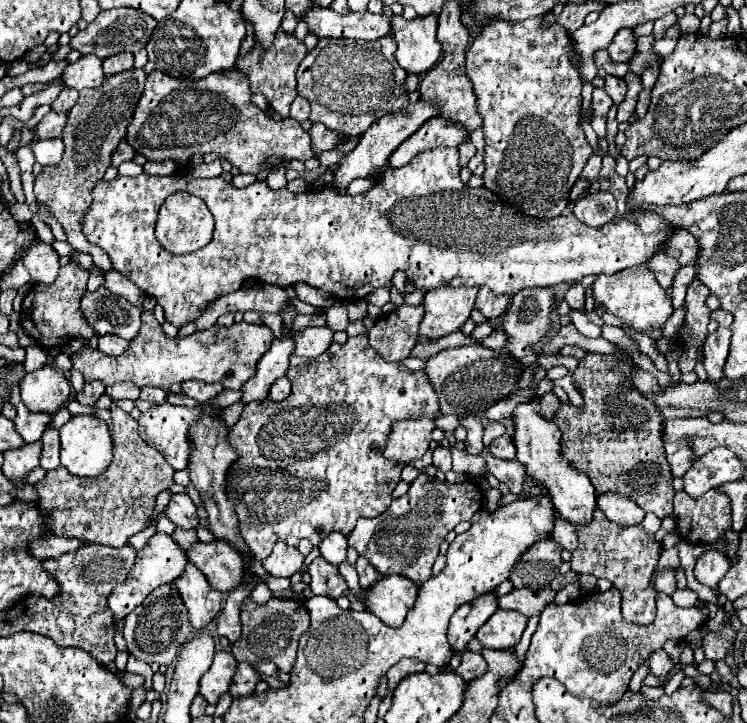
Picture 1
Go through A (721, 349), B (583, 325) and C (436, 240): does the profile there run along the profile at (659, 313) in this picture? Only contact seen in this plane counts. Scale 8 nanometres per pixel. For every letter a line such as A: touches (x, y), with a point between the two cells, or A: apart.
A: apart
B: apart
C: touches (620, 271)

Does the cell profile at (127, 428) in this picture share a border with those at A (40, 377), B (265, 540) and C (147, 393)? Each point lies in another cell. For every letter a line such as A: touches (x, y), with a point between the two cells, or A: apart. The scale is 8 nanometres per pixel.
A: apart
B: apart
C: apart

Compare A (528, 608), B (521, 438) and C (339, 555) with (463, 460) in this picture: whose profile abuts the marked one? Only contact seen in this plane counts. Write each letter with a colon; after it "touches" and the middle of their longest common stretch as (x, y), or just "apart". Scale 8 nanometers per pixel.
A: apart
B: apart
C: apart

